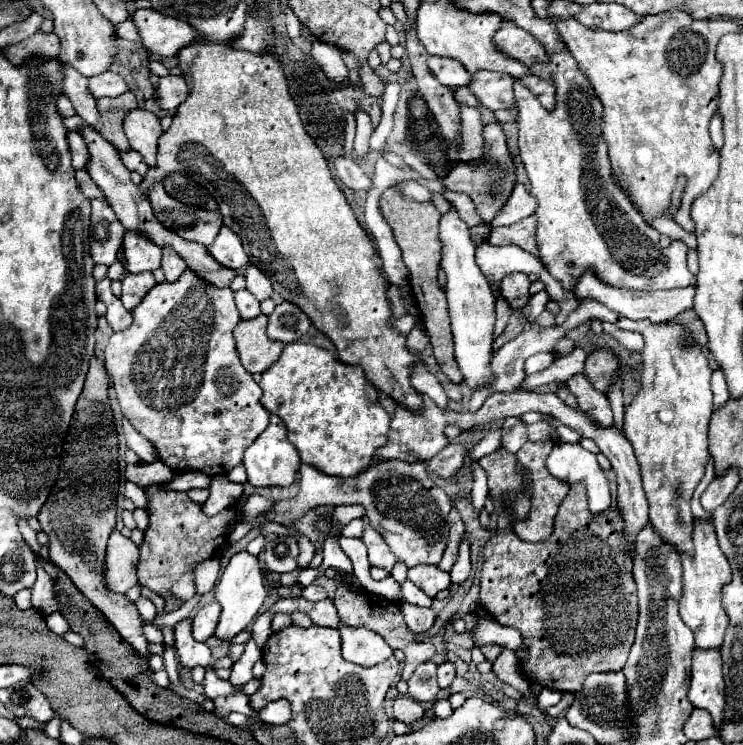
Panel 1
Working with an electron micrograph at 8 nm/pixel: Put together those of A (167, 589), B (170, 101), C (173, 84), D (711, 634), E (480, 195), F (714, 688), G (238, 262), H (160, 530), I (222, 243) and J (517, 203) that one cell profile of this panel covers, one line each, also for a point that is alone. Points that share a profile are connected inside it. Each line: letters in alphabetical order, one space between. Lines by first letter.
A H
B C
D
E
F
G I
J

